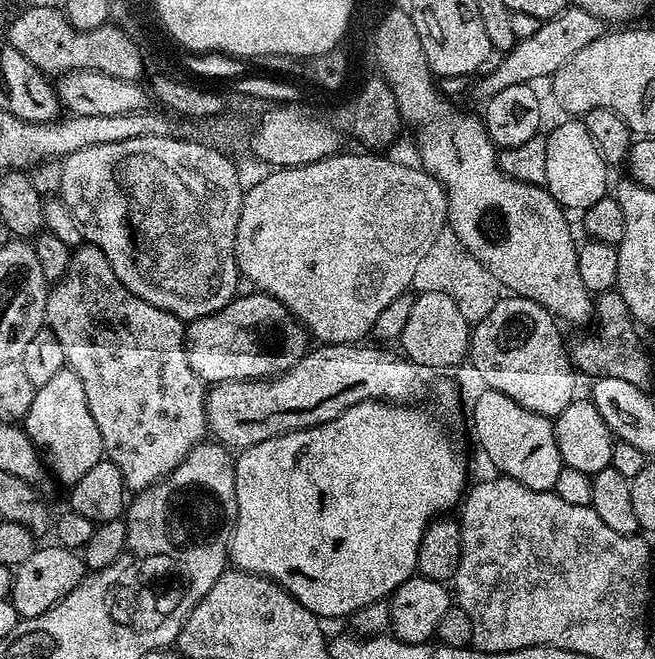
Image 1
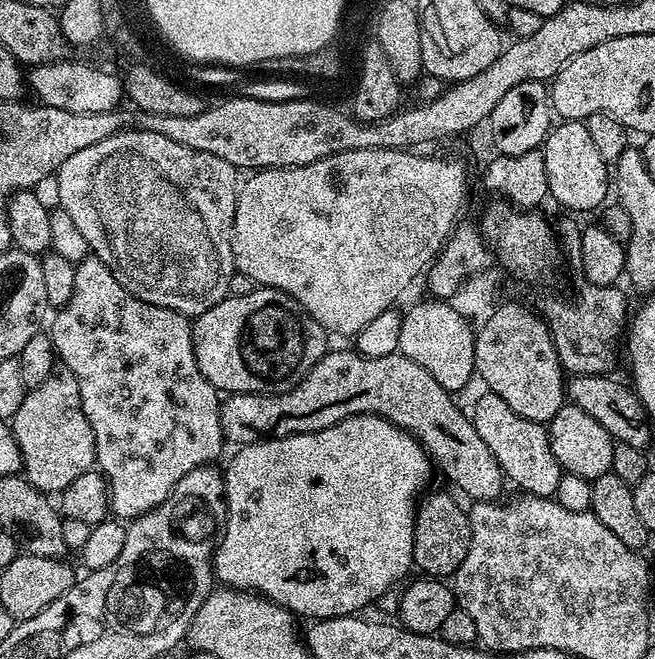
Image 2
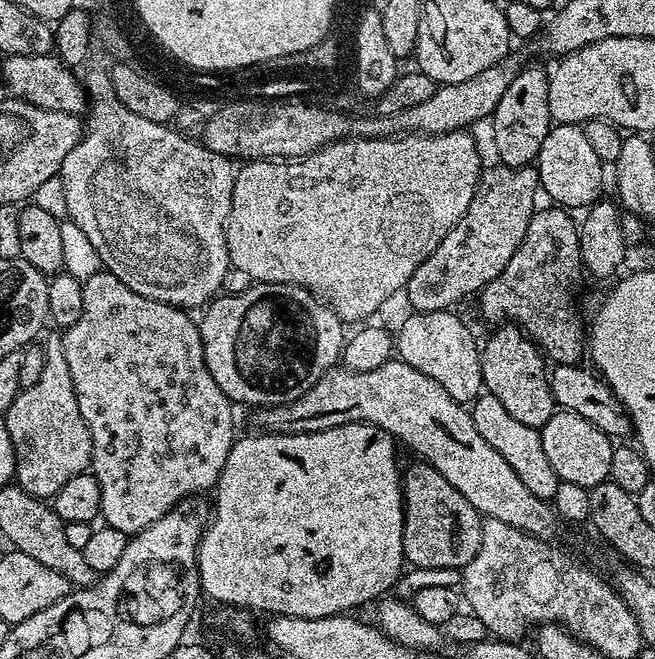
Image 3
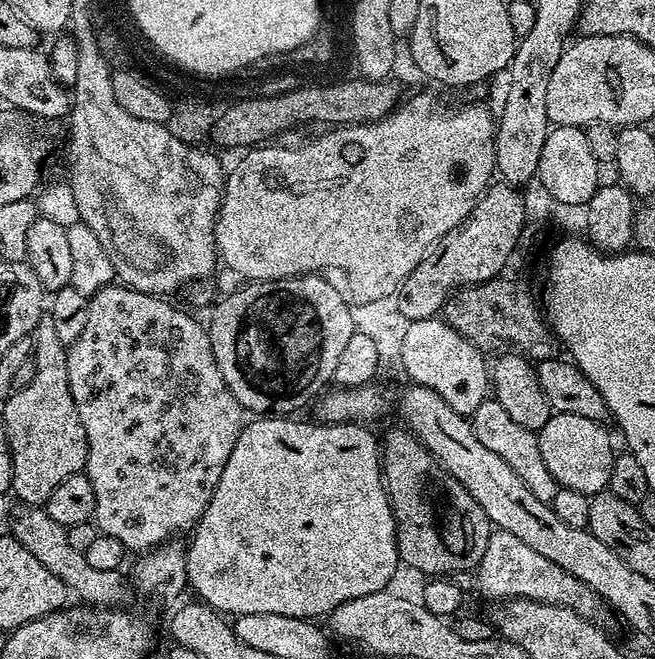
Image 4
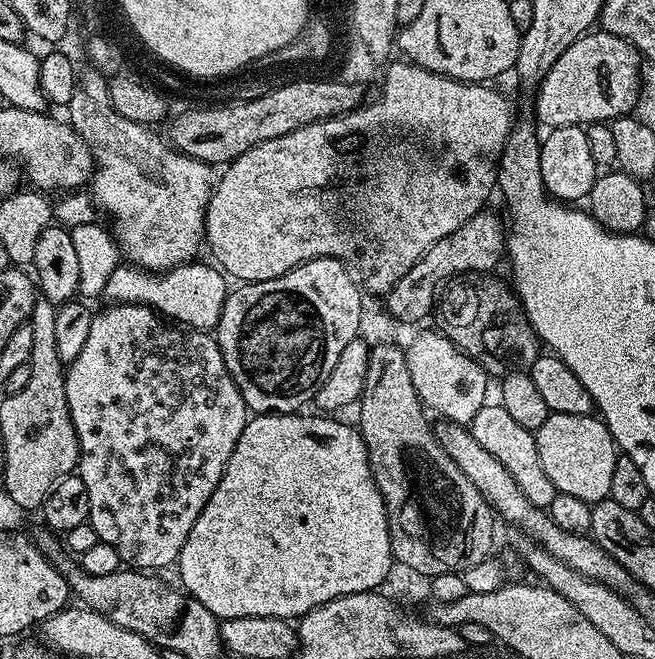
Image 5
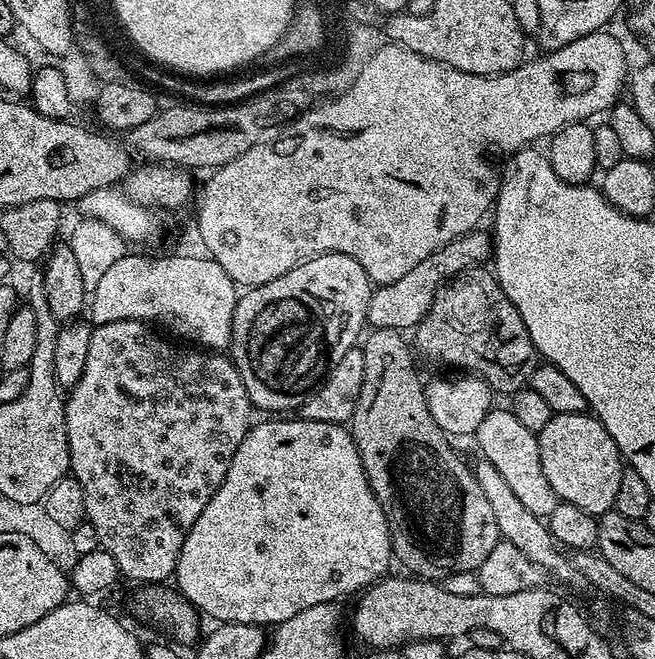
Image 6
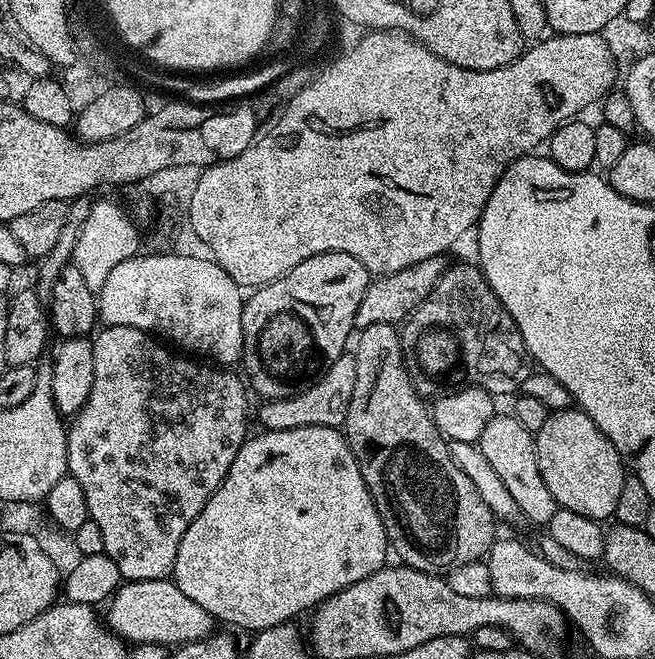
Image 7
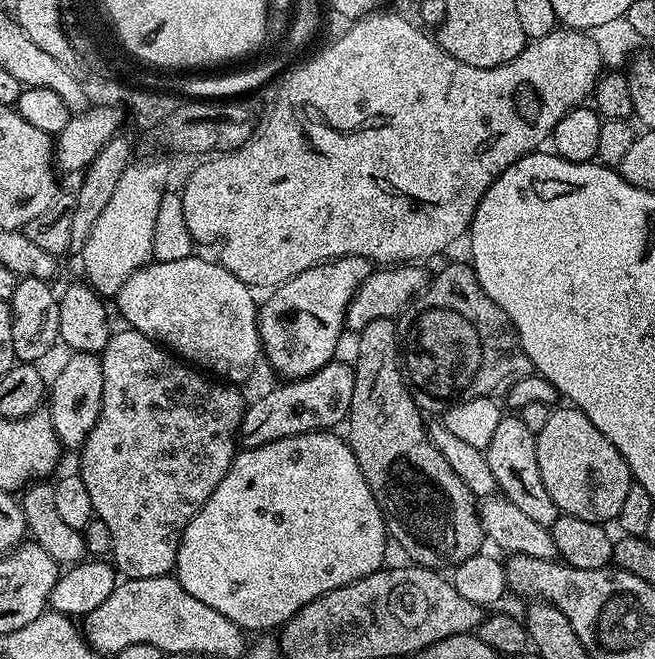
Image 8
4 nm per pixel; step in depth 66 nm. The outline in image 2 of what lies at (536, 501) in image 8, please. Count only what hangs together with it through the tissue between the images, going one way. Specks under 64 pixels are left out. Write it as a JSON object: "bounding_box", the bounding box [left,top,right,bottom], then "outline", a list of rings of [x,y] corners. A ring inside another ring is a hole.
{"bounding_box":[470,390,562,497],"outline":[[[487,390],[481,393],[476,405],[470,408],[470,419],[482,442],[486,442],[490,454],[494,454],[504,472],[505,481],[509,485],[517,484],[519,491],[529,496],[555,497],[562,469],[558,458],[554,458],[554,450],[550,450],[547,427],[530,418],[522,418],[522,414],[514,414],[514,410],[510,410],[498,394]]]}

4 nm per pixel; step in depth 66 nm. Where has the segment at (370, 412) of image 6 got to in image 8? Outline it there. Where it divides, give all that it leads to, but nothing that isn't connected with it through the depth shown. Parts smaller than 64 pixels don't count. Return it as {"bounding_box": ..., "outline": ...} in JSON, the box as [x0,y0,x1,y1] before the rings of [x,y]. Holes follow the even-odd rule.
{"bounding_box":[346,318,486,570],"outline":[[[378,318],[364,327],[355,340],[354,398],[350,398],[346,421],[346,439],[350,450],[362,470],[362,478],[366,478],[366,486],[370,486],[370,494],[374,494],[374,502],[378,502],[385,529],[395,547],[397,544],[412,559],[409,561],[413,565],[437,570],[451,569],[466,562],[466,558],[477,555],[481,551],[480,543],[483,545],[486,540],[474,511],[472,492],[462,478],[458,478],[458,474],[446,466],[442,454],[438,454],[432,445],[425,417],[404,382],[402,365],[398,359],[397,321]]]}

